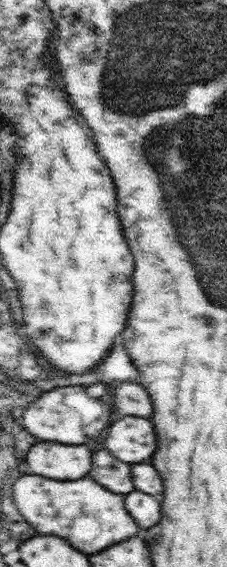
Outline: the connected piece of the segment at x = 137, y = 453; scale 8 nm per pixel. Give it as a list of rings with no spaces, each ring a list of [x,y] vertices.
[[[126,415],[120,416],[116,424],[110,426],[104,446],[112,456],[126,464],[136,464],[152,458],[156,450],[154,426],[148,419]]]

